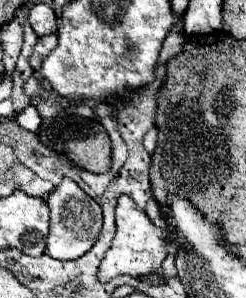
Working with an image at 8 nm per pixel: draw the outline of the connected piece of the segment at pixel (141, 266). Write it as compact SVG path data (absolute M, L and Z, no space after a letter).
M120 196L118 206L116 206L116 236L112 242L112 248L106 252L98 276L100 280L108 282L120 274L130 274L130 276L146 276L146 274L160 274L162 260L166 256L166 238L160 228L156 228L150 218L138 210L138 206L128 198Z

